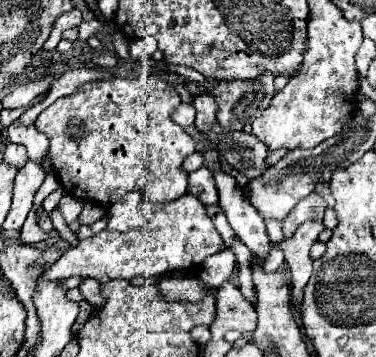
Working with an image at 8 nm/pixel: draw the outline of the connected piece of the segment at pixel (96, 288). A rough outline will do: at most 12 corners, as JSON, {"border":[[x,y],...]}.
{"border":[[87,278],[79,286],[81,294],[95,308],[103,306],[101,282]]}

